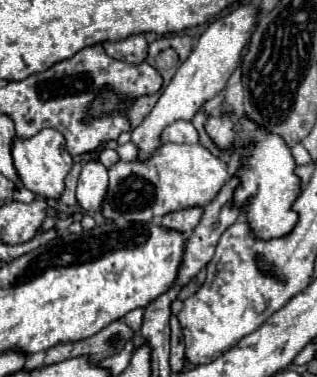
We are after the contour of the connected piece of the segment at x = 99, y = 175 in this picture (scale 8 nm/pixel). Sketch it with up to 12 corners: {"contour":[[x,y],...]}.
{"contour":[[85,163],[77,183],[77,203],[99,209],[107,195],[105,165]]}

